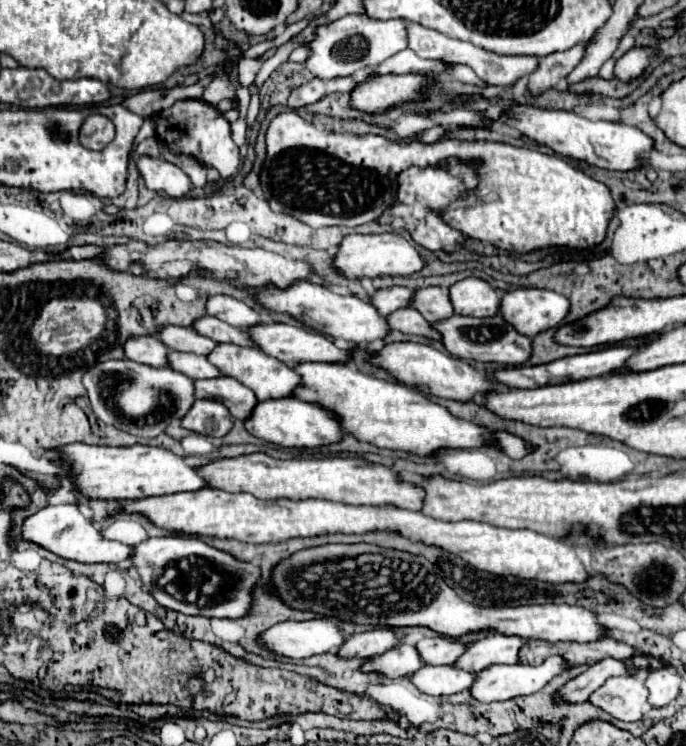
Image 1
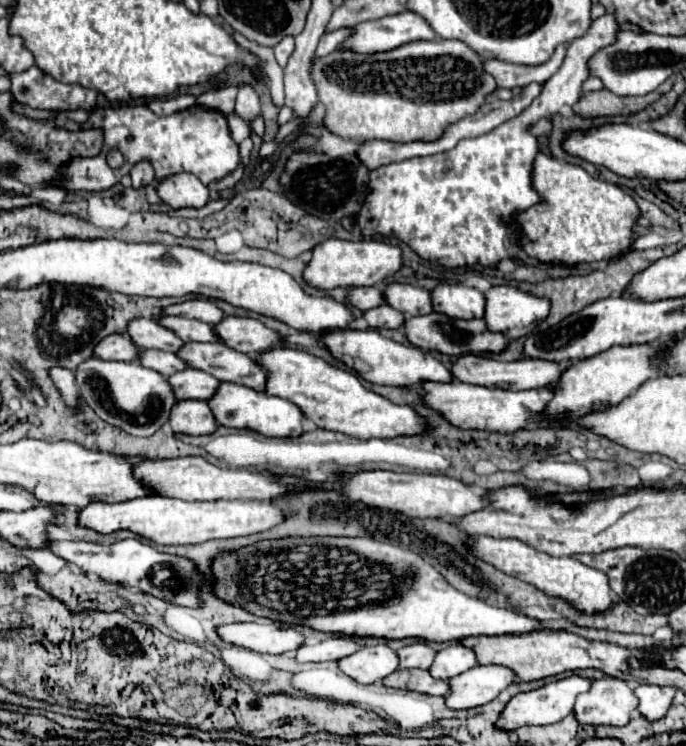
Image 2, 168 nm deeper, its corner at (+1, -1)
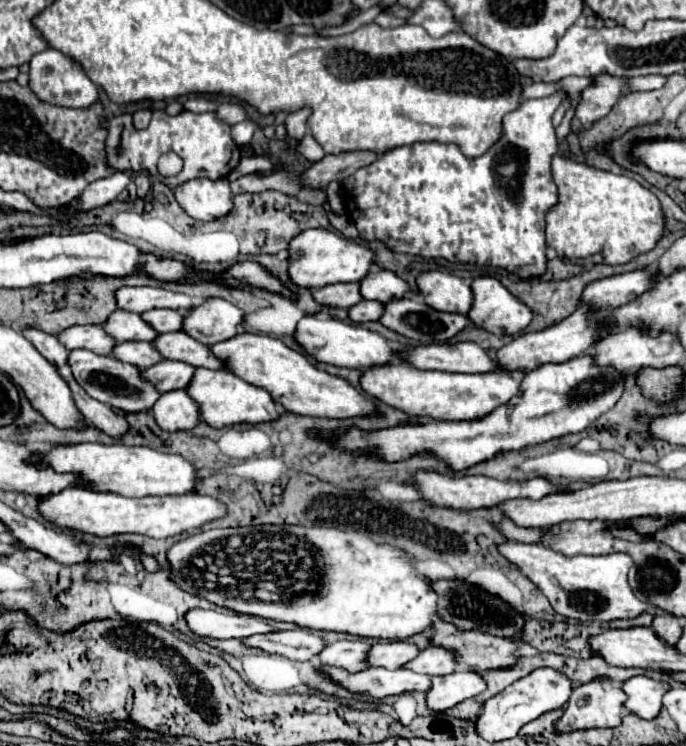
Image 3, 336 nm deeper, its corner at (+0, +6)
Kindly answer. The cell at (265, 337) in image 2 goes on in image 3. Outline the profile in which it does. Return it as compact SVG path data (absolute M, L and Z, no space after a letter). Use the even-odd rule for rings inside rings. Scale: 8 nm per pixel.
M208 298L184 316L184 332L212 346L242 332L244 312L222 298Z

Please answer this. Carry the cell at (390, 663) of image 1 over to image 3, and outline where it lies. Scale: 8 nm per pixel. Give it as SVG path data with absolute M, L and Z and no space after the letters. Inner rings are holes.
M340 640L328 644L320 654L318 660L328 666L338 666L348 672L360 672L368 668L368 650L372 646L366 640Z

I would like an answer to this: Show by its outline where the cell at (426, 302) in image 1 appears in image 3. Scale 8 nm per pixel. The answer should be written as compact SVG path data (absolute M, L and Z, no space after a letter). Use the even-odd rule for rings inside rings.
M378 270L370 272L362 282L360 282L360 294L366 300L378 300L382 304L394 302L404 298L410 292L408 282L404 282L400 276L392 274L390 270Z

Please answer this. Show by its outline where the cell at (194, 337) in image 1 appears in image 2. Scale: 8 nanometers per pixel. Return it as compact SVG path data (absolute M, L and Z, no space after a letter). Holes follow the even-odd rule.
M145 317L131 319L127 323L127 335L141 349L161 349L161 351L175 353L175 349L183 345L183 341L175 337L175 333L171 333L169 329L163 329L157 321L145 319Z

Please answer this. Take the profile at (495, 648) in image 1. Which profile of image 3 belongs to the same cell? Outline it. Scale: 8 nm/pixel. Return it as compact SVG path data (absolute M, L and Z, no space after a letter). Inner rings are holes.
M430 646L430 648L422 650L404 668L410 668L414 672L428 674L428 676L452 674L456 670L456 652L448 650L448 648L442 648L442 646Z

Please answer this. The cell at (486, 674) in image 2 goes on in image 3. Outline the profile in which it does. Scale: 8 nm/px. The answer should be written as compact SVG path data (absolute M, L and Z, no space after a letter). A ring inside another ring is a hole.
M474 670L452 672L448 676L432 676L432 688L426 694L428 708L434 712L444 712L456 704L478 696L486 690L484 678Z

